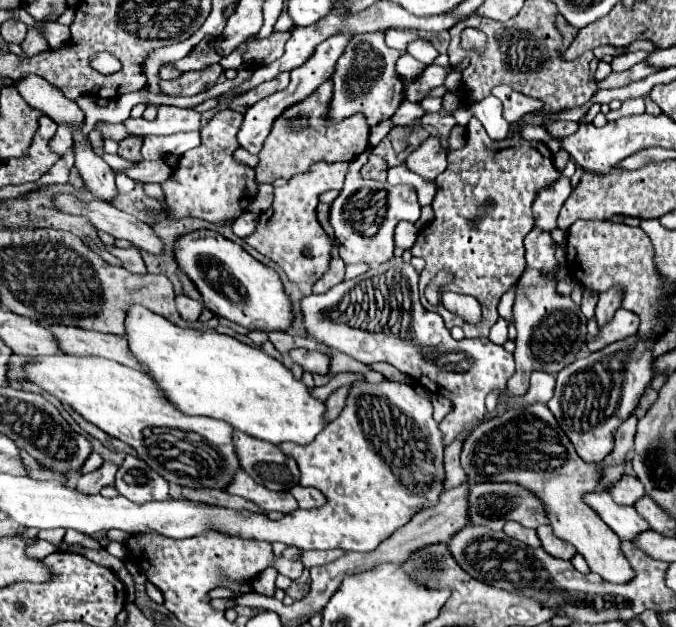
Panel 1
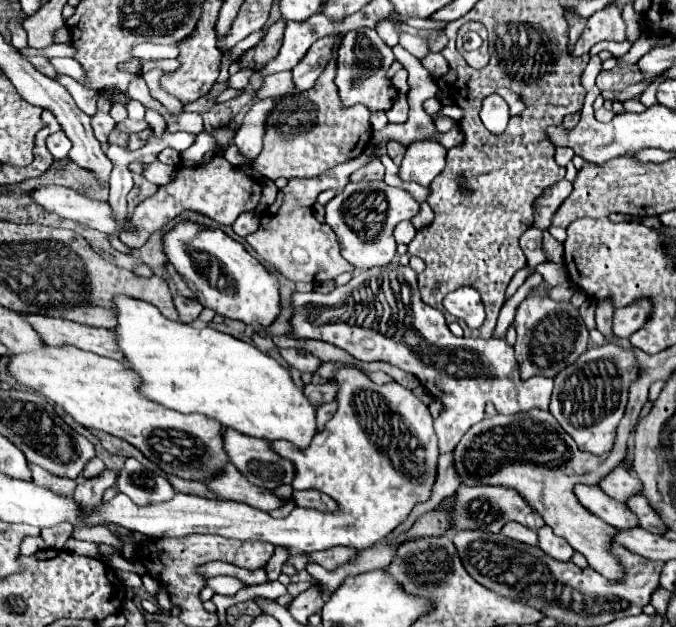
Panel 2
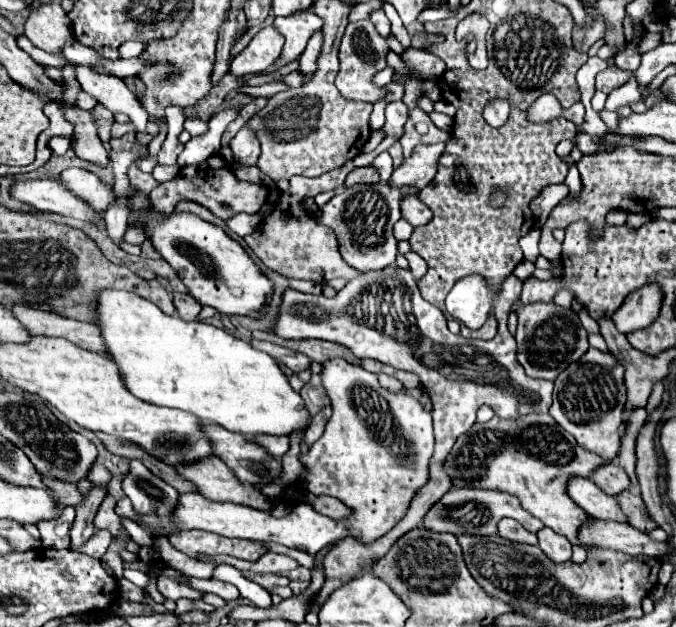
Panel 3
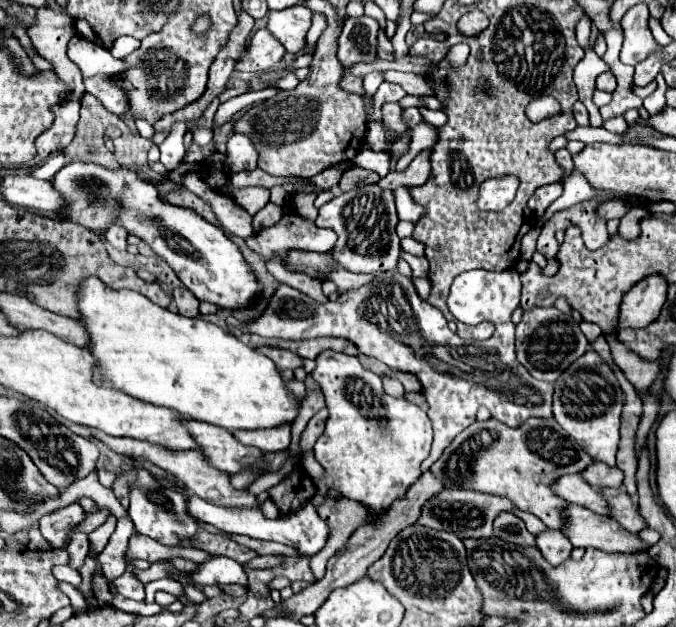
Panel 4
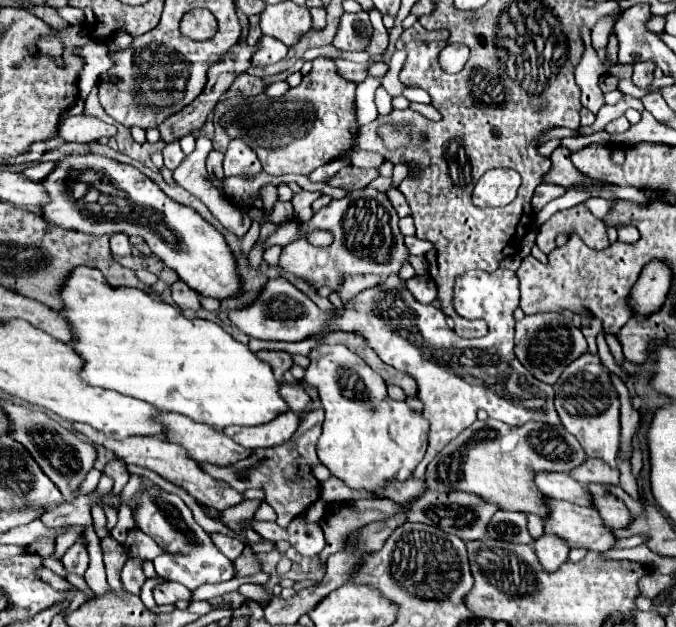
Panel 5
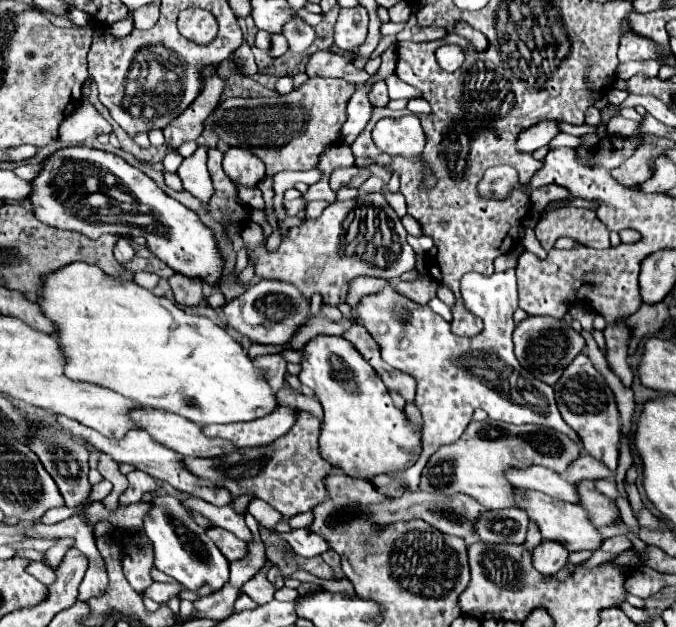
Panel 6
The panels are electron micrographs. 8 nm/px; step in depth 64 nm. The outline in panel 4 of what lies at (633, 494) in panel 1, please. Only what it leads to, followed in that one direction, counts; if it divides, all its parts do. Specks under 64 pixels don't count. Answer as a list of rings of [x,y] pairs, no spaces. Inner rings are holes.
[[[592,462],[588,468],[584,468],[584,472],[580,472],[580,476],[584,476],[584,480],[588,480],[588,484],[596,486],[610,486],[610,488],[618,488],[622,484],[624,474],[614,466],[608,466],[604,462]]]

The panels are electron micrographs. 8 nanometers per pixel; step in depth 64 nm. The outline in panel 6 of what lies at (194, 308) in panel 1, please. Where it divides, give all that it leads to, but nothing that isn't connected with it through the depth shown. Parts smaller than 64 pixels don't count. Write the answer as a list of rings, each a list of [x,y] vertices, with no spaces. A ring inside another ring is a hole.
[[[174,272],[170,278],[168,278],[168,284],[174,292],[174,298],[178,304],[184,304],[184,306],[198,306],[204,296],[202,296],[202,280],[196,280],[196,278],[186,278],[186,276],[180,276],[178,272]]]

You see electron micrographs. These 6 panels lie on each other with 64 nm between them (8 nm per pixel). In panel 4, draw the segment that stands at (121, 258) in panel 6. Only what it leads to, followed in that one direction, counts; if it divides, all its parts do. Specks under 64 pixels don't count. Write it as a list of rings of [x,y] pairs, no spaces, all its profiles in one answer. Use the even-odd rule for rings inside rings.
[[[110,226],[104,235],[111,246],[119,250],[126,250],[126,246],[128,246],[128,242],[126,242],[128,232],[122,226]]]

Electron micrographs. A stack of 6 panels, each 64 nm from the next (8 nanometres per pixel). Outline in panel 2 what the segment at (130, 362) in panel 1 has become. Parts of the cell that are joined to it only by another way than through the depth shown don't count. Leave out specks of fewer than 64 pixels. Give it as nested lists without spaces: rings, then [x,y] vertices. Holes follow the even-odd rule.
[[[34,312],[20,314],[20,316],[24,316],[24,320],[28,320],[28,324],[32,324],[32,328],[36,328],[38,336],[42,336],[42,340],[46,344],[52,344],[52,346],[72,344],[80,350],[124,360],[122,352],[118,350],[118,346],[114,342],[114,334],[108,332],[106,328],[92,328],[92,326],[78,324],[72,320],[42,316],[42,314],[34,314]]]

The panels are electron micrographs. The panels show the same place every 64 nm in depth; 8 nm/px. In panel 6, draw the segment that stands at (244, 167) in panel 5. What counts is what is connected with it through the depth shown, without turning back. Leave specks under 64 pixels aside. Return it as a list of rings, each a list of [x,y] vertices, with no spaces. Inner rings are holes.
[[[230,148],[224,154],[224,172],[240,186],[254,188],[266,178],[266,166],[248,150]]]

